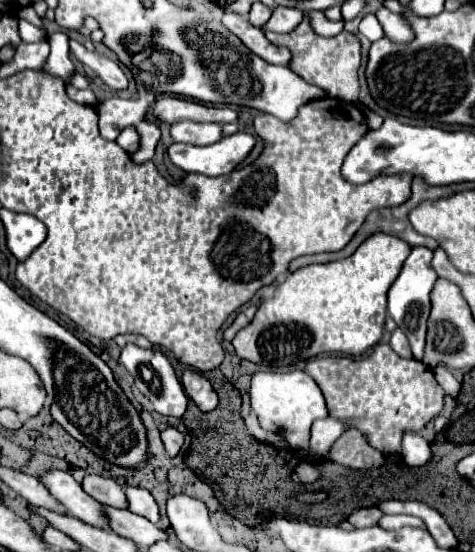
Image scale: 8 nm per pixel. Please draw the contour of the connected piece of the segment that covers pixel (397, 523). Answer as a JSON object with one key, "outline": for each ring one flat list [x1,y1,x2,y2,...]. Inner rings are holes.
{"outline":[[383,515,377,525,385,527,385,529,401,529,401,527,407,527,407,525,425,529,425,523,419,517,413,517,413,515]]}

